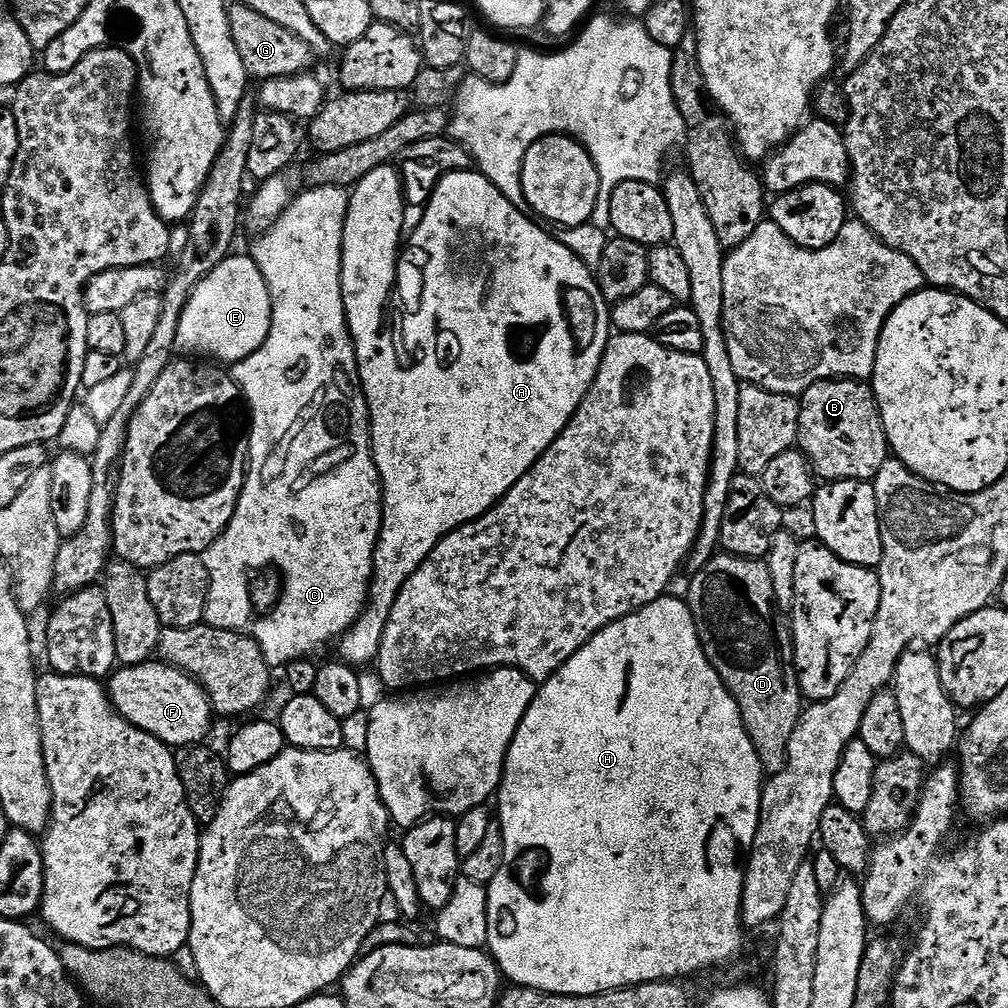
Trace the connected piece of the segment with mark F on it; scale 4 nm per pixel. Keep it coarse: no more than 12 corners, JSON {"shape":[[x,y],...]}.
{"shape":[[163,662],[117,667],[120,717],[173,750],[214,721],[199,683]]}

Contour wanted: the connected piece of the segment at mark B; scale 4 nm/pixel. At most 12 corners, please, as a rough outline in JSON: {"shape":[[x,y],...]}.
{"shape":[[867,383],[799,397],[799,451],[821,481],[875,481],[890,459]]}

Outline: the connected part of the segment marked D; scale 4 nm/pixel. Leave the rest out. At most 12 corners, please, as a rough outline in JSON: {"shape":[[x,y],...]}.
{"shape":[[716,554],[686,603],[761,769],[802,715],[763,559]]}

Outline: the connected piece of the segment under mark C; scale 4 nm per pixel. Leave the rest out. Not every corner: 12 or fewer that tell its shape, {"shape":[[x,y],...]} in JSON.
{"shape":[[350,192],[250,249],[244,485],[203,623],[280,670],[368,603],[382,493],[342,298]]}

